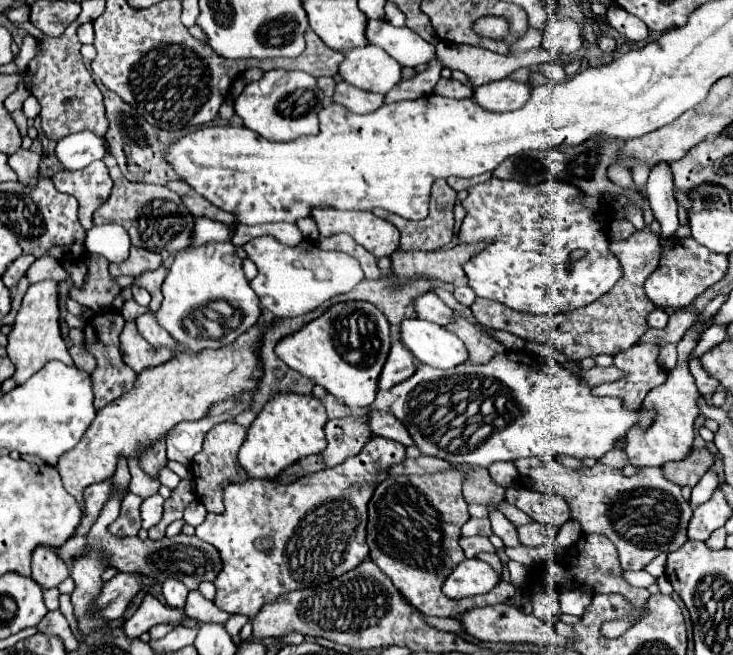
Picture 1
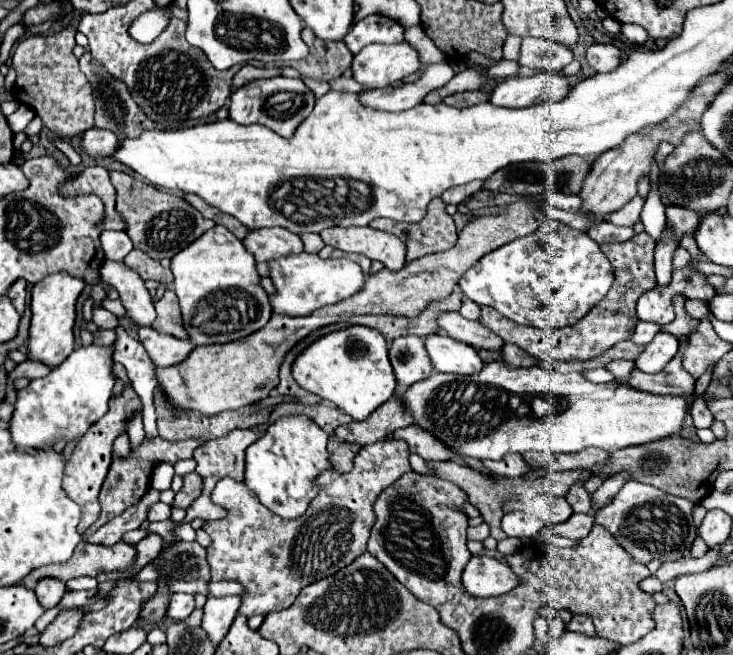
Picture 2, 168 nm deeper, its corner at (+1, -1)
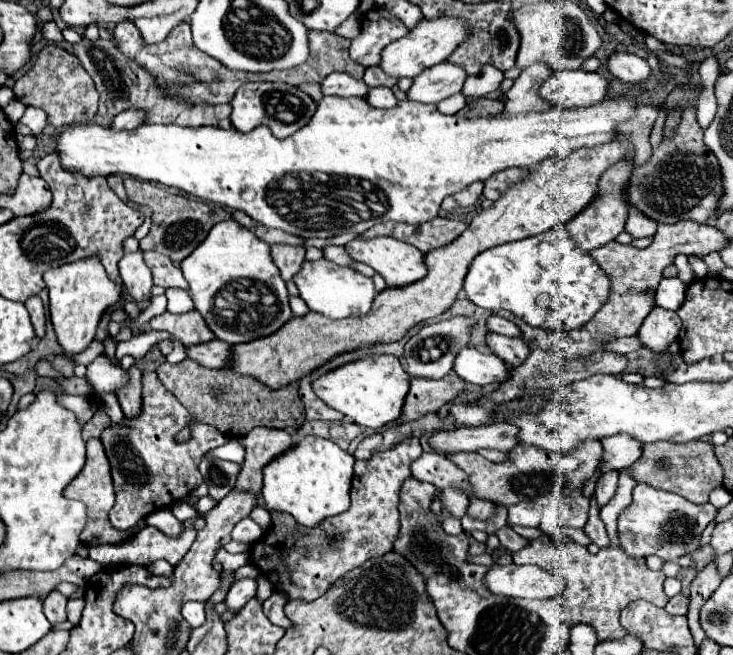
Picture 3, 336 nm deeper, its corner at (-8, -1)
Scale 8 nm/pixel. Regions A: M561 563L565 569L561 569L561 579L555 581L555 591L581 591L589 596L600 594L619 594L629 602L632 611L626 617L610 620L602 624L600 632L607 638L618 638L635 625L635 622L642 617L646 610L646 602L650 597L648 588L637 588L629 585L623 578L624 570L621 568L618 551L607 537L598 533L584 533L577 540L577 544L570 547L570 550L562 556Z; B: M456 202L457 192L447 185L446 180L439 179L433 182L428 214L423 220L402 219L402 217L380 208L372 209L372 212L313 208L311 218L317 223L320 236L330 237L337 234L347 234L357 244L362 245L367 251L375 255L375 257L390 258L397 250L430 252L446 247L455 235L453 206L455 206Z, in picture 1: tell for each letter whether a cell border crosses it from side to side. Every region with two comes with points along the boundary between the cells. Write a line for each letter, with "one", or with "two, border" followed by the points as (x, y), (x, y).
A: one
B: two, border (371, 212), (380, 218), (388, 220), (396, 227), (399, 232), (400, 249)

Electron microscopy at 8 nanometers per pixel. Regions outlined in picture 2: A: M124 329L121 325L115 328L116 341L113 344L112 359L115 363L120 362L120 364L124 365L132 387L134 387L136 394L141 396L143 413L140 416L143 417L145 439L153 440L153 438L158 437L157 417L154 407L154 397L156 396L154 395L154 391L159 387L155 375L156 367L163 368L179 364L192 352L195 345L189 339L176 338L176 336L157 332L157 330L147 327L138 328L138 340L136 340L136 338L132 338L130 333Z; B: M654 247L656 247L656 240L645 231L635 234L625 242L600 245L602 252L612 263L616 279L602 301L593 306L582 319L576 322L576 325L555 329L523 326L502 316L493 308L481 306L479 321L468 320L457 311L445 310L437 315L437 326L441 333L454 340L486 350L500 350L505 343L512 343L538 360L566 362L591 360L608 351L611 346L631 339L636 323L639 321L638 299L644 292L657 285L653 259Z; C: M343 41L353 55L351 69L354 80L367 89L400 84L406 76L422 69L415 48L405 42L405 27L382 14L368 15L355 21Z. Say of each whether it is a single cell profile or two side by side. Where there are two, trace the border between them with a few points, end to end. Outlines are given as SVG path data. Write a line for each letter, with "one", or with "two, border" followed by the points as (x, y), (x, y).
A: two, border (139, 340), (151, 361), (157, 366)
B: two, border (479, 321), (492, 331), (505, 342)
C: two, border (404, 42), (395, 44), (370, 42), (353, 55)

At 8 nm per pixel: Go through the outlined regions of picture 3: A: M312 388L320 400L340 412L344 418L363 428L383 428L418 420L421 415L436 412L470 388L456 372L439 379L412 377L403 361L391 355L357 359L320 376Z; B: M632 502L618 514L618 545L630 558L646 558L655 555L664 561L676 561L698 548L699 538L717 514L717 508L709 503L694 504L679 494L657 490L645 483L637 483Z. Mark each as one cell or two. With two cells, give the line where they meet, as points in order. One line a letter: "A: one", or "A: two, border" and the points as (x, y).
A: two, border (412, 377), (409, 380), (409, 388), (404, 399), (403, 412), (395, 421), (396, 423)
B: one

